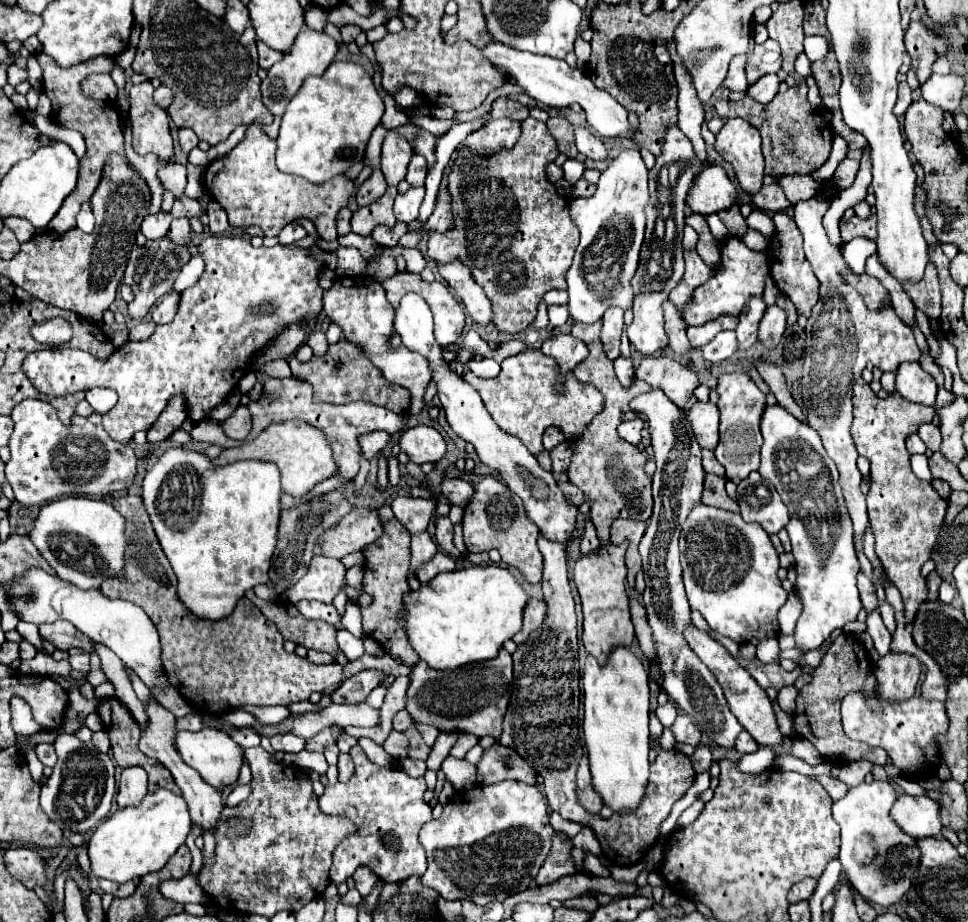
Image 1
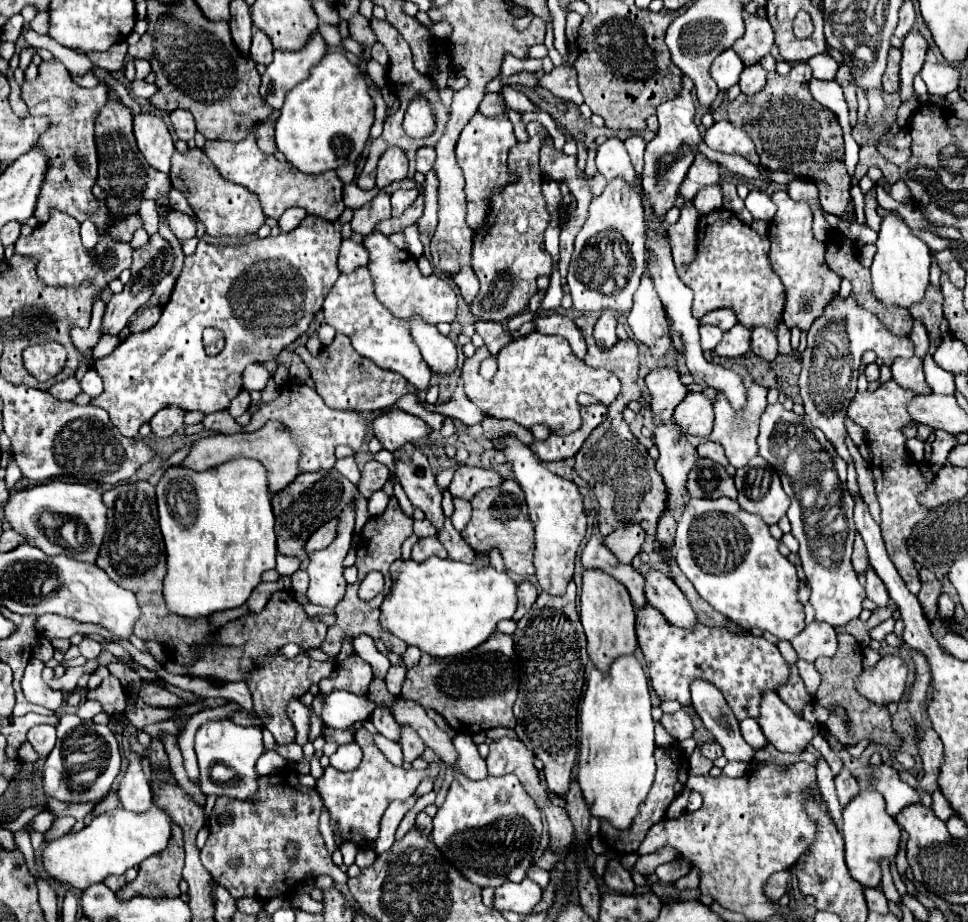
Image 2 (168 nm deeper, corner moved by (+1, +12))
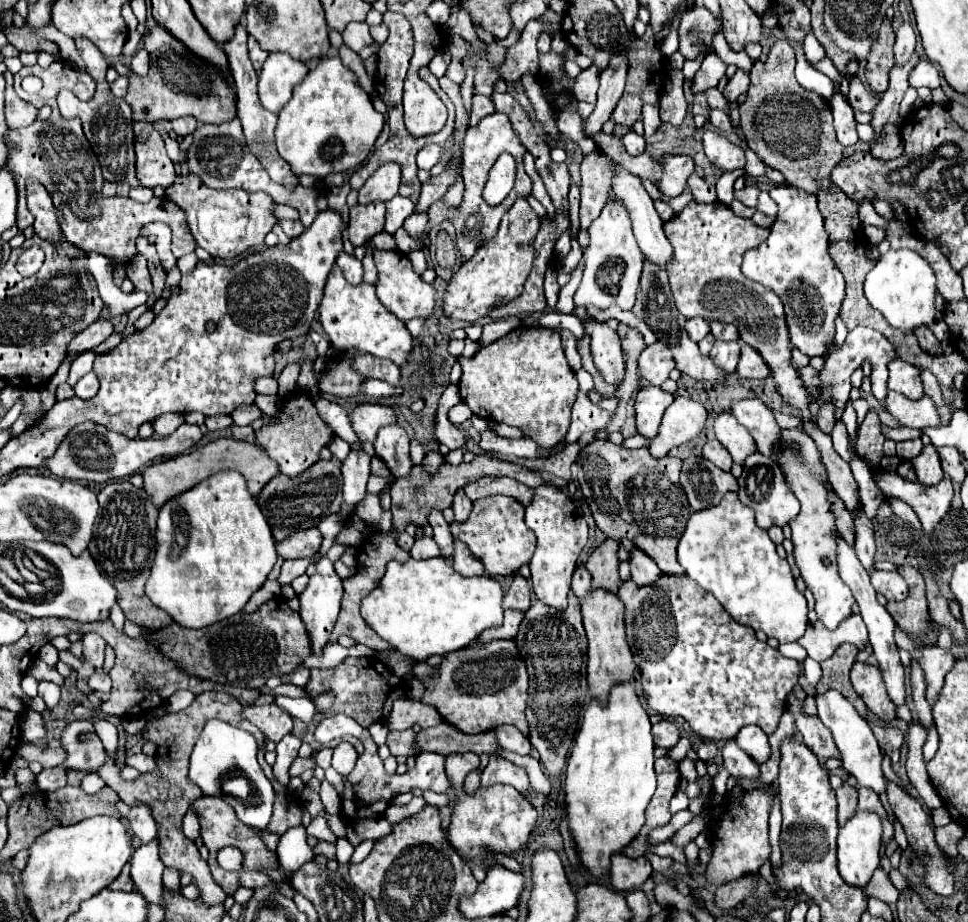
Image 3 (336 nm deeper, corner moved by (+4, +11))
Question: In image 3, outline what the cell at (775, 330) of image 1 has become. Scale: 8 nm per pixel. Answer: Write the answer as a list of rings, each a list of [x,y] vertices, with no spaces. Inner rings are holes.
[[[743,345],[741,361],[737,365],[737,373],[745,379],[765,379],[771,375],[771,369],[763,361],[761,353],[757,353],[757,349],[753,349],[751,345]]]

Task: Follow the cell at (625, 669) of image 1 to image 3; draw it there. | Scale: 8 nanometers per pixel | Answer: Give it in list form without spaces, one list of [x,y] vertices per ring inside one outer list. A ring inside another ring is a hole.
[[[633,683],[613,685],[607,705],[601,707],[597,699],[585,707],[581,729],[577,731],[575,745],[571,749],[567,771],[565,771],[565,801],[569,813],[569,829],[577,841],[581,861],[595,877],[609,871],[611,855],[621,849],[639,833],[645,823],[645,807],[655,793],[655,771],[653,771],[653,737],[649,715],[643,709]]]

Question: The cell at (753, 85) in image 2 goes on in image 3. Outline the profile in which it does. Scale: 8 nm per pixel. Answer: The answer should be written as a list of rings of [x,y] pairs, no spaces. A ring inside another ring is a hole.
[[[737,69],[735,75],[729,79],[729,83],[727,83],[723,95],[725,95],[731,103],[735,103],[735,99],[737,99],[739,95],[743,95],[743,93],[749,91],[749,85],[751,85],[749,73],[745,73],[743,69]]]

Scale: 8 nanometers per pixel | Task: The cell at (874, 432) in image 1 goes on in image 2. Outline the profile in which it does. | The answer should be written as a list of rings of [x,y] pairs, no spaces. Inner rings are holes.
[[[890,380],[890,382],[886,382],[884,386],[880,386],[874,392],[856,394],[852,398],[850,406],[848,406],[848,416],[864,428],[868,446],[870,446],[870,450],[874,454],[874,458],[872,458],[872,472],[874,472],[876,496],[878,496],[880,516],[882,516],[880,528],[882,528],[884,546],[886,546],[888,556],[894,562],[896,570],[904,578],[908,590],[912,594],[918,594],[920,580],[918,580],[918,572],[914,568],[914,562],[908,556],[906,538],[912,534],[912,528],[928,516],[928,510],[918,504],[918,494],[928,488],[928,482],[920,474],[918,466],[910,460],[910,454],[906,452],[906,438],[900,432],[902,426],[912,424],[910,414],[906,410],[906,406],[908,406],[908,402],[912,398],[914,398],[914,392],[904,390],[894,380]]]

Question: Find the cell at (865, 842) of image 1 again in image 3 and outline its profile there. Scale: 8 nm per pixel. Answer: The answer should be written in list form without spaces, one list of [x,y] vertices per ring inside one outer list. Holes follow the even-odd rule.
[[[855,811],[855,815],[839,827],[837,837],[837,855],[839,855],[839,873],[841,877],[853,885],[853,887],[865,887],[873,875],[873,871],[879,867],[879,851],[881,851],[881,817],[871,811]]]

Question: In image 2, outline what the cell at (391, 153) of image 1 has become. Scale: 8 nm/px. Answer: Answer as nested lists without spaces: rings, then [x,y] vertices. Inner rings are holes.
[[[392,146],[388,148],[380,162],[378,162],[378,174],[376,174],[376,186],[382,190],[390,186],[396,180],[404,180],[408,176],[408,158],[406,154],[398,148]]]

